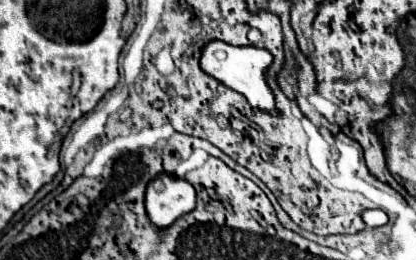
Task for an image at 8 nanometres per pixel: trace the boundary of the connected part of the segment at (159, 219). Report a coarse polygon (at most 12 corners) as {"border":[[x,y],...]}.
{"border":[[159,173],[145,207],[155,227],[195,209],[185,179]]}

